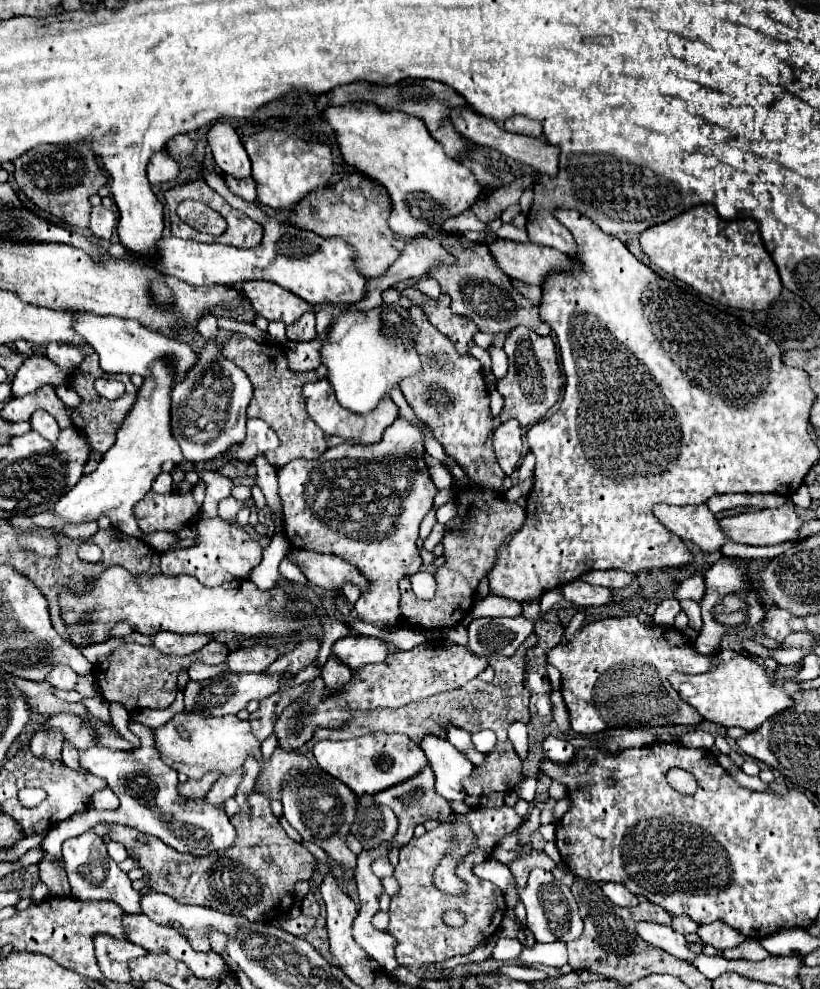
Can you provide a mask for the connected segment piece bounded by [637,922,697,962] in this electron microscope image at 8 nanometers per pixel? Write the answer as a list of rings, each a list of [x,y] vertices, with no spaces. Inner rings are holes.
[[[639,922],[637,932],[641,932],[641,938],[645,938],[645,942],[669,952],[671,956],[679,958],[679,960],[691,960],[697,954],[689,950],[689,942],[685,940],[683,934],[675,932],[671,926],[661,926],[661,924],[653,924],[653,922]]]

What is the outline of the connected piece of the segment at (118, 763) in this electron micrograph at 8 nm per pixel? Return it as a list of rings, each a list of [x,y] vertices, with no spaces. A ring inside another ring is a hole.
[[[133,720],[128,721],[128,728],[132,733],[144,737],[139,750],[123,752],[123,750],[91,746],[83,750],[79,756],[81,768],[99,778],[105,778],[107,786],[119,796],[121,806],[115,811],[96,811],[95,808],[90,807],[81,814],[75,814],[71,820],[65,820],[57,824],[53,830],[49,830],[49,834],[41,842],[41,850],[43,850],[43,856],[53,860],[59,870],[65,870],[63,866],[65,862],[61,858],[61,844],[71,836],[83,834],[95,822],[103,822],[103,820],[133,826],[145,834],[153,834],[161,838],[167,846],[175,848],[177,852],[189,852],[193,856],[209,856],[211,852],[223,852],[235,842],[237,832],[229,822],[229,818],[225,816],[223,806],[205,806],[205,802],[201,800],[185,802],[183,798],[179,798],[177,772],[161,760],[161,754],[155,746],[153,728]]]

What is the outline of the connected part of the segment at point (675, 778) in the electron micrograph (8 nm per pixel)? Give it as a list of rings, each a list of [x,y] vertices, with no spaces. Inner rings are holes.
[[[673,768],[666,775],[668,783],[684,795],[692,795],[697,790],[697,782],[694,776],[680,768]]]

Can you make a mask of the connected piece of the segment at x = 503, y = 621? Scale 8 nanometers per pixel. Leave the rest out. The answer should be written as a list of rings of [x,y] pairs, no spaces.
[[[517,616],[517,618],[479,618],[473,620],[469,624],[469,648],[477,654],[477,656],[491,656],[491,654],[505,654],[505,656],[513,656],[515,650],[519,648],[519,644],[533,632],[533,622]]]

